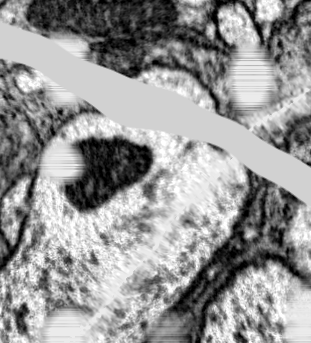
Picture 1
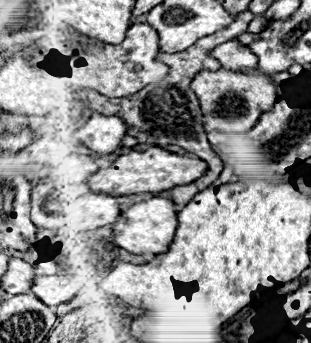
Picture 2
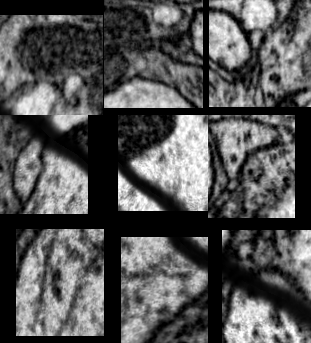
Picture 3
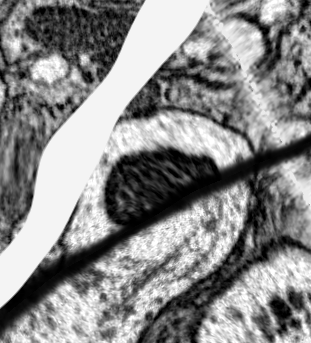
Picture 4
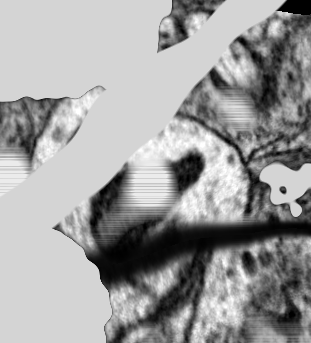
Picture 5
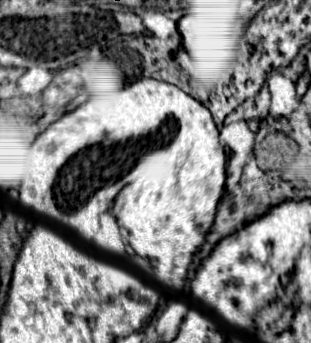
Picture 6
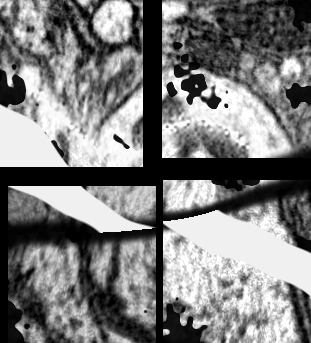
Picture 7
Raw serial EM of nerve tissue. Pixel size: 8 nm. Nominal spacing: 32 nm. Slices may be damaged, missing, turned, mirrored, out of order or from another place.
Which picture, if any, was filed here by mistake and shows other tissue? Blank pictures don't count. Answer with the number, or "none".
2

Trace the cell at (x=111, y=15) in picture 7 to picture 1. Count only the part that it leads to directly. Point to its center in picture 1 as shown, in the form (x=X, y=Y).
(x=236, y=26)

